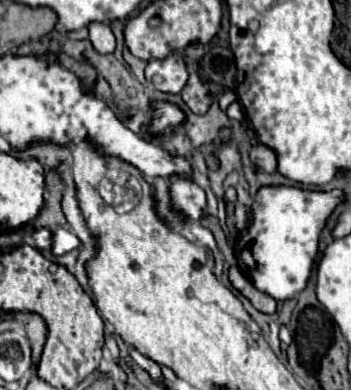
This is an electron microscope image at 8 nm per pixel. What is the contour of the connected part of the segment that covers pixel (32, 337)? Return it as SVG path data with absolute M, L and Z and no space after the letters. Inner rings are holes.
M17 313L17 319L27 321L27 335L33 347L33 357L39 357L43 351L43 345L47 341L47 325L41 315L37 313Z

